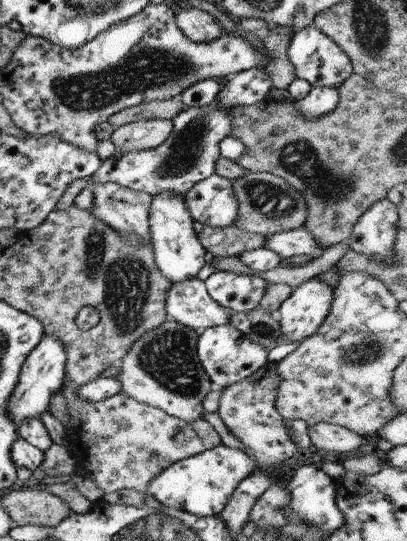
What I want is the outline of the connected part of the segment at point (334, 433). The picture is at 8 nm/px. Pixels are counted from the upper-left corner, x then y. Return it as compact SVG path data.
M321 421L307 427L310 443L315 448L325 450L327 454L347 454L364 442L364 438L342 426Z

